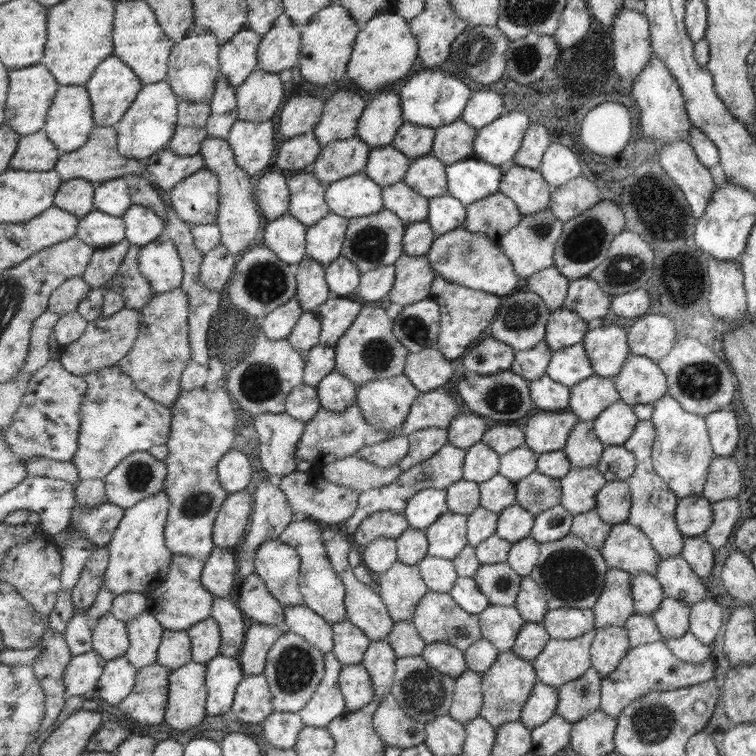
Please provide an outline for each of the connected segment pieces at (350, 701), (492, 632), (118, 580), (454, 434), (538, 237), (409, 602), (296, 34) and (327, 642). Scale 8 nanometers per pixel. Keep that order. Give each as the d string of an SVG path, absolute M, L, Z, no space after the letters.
M363 663L344 665L340 675L340 687L346 700L347 712L360 711L375 698L372 675Z
M490 604L478 615L484 638L490 640L500 652L511 651L525 624L519 609L516 606Z
M166 490L145 498L138 502L135 506L126 509L125 516L122 518L121 524L117 527L116 533L113 535L112 541L108 544L110 548L110 563L106 570L105 587L112 590L115 596L125 594L127 592L143 593L147 590L155 590L159 588L168 578L169 569L172 565L172 556L174 552L169 550L166 545L166 524L169 518L171 508L171 499Z
M470 411L458 414L452 425L446 429L448 430L448 443L465 450L482 442L488 431L485 417L475 416L475 413Z
M551 210L523 214L520 224L501 237L498 242L505 254L512 259L516 273L526 279L552 266L552 253L555 252L555 244L563 232L563 226L564 223L557 219Z
M397 561L387 572L380 574L378 584L379 593L386 602L392 619L395 622L411 621L416 613L420 600L430 591L428 584L421 577L419 565L409 566L404 562Z
M285 12L273 28L262 37L258 50L259 68L278 73L300 62L302 30Z
M306 604L285 607L285 612L286 617L283 622L285 629L300 634L324 653L334 652L335 634L332 623L327 622Z

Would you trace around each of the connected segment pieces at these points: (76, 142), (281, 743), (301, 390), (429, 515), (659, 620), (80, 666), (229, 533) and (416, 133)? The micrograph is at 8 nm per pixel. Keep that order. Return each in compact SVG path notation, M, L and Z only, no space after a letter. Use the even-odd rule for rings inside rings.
M60 85L48 113L44 131L49 140L65 153L79 150L97 125L86 85Z
M274 711L261 723L268 746L281 749L294 748L305 725L299 713L279 711Z
M301 384L292 390L286 402L286 413L301 422L308 423L321 410L317 387Z
M427 489L409 501L404 515L411 528L426 530L448 511L448 489Z
M664 596L650 617L662 638L679 638L688 631L688 614L689 606Z
M95 649L74 656L64 676L68 695L94 696L107 664L108 660Z
M247 491L230 493L217 515L214 525L214 544L219 548L237 546L247 532L252 516L253 498Z
M405 121L391 145L406 154L411 160L415 160L429 155L435 140L436 129Z

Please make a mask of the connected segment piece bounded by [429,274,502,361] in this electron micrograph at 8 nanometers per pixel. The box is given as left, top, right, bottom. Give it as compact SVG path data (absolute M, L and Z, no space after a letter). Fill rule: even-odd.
M439 274L433 281L429 298L439 304L441 314L439 341L435 348L441 351L449 361L463 356L469 350L469 346L483 336L483 332L496 320L495 316L500 312L499 308L502 304L501 298L496 294L449 282Z

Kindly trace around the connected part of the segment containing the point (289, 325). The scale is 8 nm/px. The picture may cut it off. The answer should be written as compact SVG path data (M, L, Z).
M299 299L285 303L261 320L264 334L272 340L288 340L304 312Z

